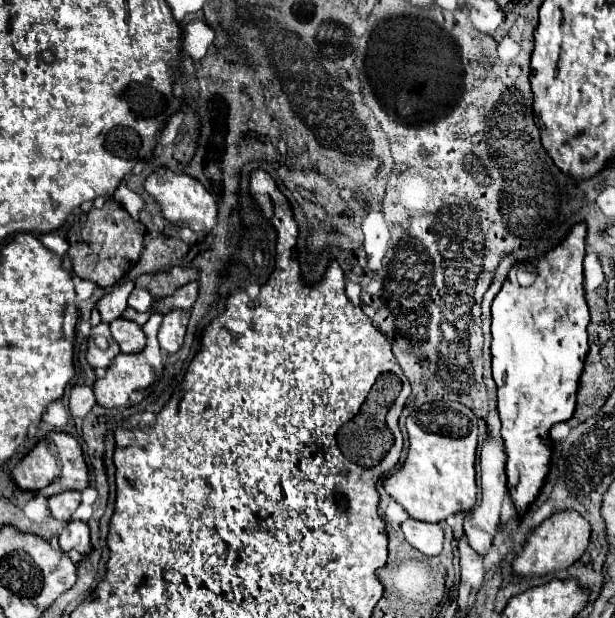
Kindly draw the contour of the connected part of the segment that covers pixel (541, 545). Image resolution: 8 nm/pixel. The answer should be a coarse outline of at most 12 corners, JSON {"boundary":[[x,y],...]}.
{"boundary":[[574,509],[542,521],[514,559],[522,577],[566,569],[590,543]]}

